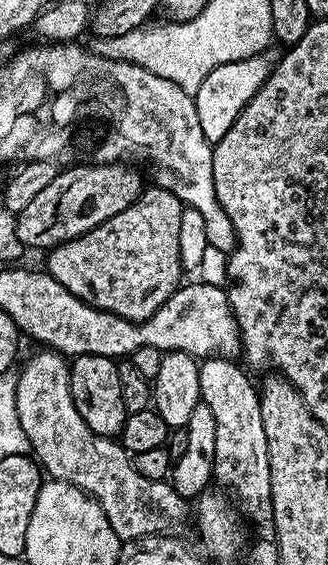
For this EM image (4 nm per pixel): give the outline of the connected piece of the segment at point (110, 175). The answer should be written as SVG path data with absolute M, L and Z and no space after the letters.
M89 163L89 165L73 165L70 169L62 168L55 175L55 179L52 179L39 195L35 195L35 199L30 201L21 213L16 214L19 242L29 251L31 249L48 251L61 245L64 241L70 241L73 237L78 237L99 227L107 219L119 215L119 211L134 205L143 192L143 184L141 185L140 175L131 166L125 164Z

